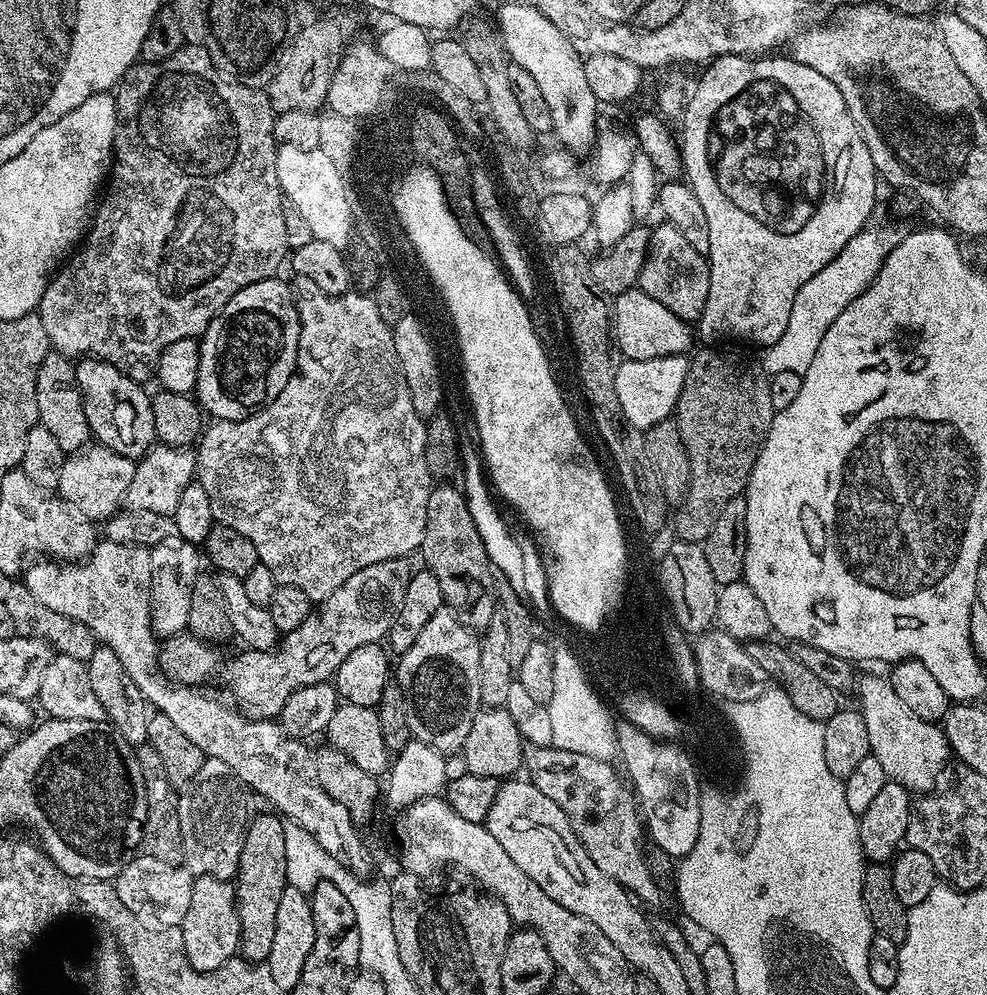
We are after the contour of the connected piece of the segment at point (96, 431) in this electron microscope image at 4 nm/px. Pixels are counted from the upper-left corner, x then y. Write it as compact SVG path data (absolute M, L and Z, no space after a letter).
M84 358L76 364L76 379L83 382L82 388L86 393L86 407L88 410L88 425L92 427L92 436L101 445L120 455L131 458L143 458L157 443L156 431L154 430L154 410L152 409L152 396L144 393L139 383L129 376L118 371L112 364L104 360Z

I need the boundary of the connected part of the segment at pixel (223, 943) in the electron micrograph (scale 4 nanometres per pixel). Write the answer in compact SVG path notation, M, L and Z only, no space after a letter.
M200 875L192 881L192 892L190 896L190 907L186 910L186 916L180 927L180 936L183 938L184 953L187 960L198 973L212 973L222 966L230 957L237 955L240 945L241 926L236 926L240 921L237 913L232 916L232 910L236 907L235 887L229 881L220 881L210 875Z

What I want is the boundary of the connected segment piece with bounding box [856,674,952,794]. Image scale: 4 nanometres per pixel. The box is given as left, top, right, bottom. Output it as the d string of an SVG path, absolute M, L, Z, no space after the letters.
M868 674L856 684L859 711L866 722L867 737L870 740L869 753L879 764L881 773L893 783L902 785L910 792L920 794L933 791L938 776L943 772L947 760L951 759L951 748L943 729L933 721L911 715L895 693L887 677Z

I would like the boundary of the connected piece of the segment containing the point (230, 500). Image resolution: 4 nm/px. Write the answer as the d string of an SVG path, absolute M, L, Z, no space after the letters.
M296 276L294 282L294 292L298 297L300 309L298 374L293 375L286 390L282 390L279 398L267 408L260 409L245 420L221 420L213 423L213 428L211 425L203 433L198 444L201 452L199 455L202 457L202 463L198 468L198 483L208 491L209 498L218 509L219 523L238 530L238 534L246 534L246 538L250 538L250 542L254 542L258 550L260 564L268 567L281 585L297 588L313 602L323 602L342 587L348 578L366 566L387 559L398 559L400 556L411 557L419 549L426 534L428 503L434 487L434 477L424 457L428 448L425 421L414 410L410 386L406 382L404 371L400 368L400 359L395 352L394 332L388 329L379 306L371 300L373 297L356 290L345 292L342 298L331 296L318 290L318 286L310 282L310 278L301 276Z

